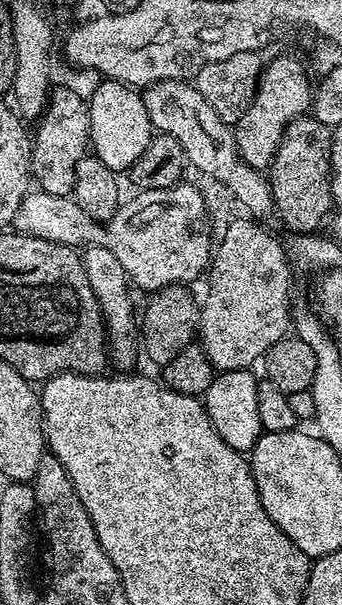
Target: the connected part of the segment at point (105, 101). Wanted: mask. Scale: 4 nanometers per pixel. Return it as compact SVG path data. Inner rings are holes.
M101 80L89 103L89 141L92 153L114 172L127 172L147 152L155 129L144 107L142 95L122 82Z

